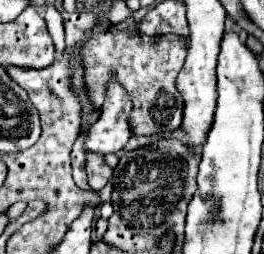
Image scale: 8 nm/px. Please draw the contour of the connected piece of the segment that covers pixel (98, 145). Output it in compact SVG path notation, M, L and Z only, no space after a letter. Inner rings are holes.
M112 80L106 90L106 102L100 118L86 128L84 148L102 154L120 152L132 136L128 126L130 104L132 102L126 90Z

